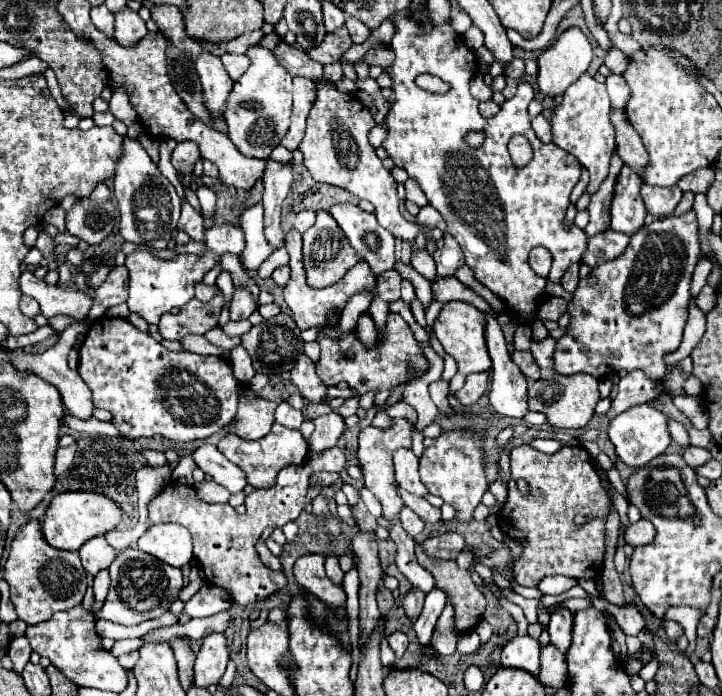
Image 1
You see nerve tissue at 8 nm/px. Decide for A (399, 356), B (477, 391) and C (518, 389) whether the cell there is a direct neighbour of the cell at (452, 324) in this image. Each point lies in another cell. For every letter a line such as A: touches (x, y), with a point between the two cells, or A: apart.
A: apart
B: touches (469, 375)
C: touches (485, 341)

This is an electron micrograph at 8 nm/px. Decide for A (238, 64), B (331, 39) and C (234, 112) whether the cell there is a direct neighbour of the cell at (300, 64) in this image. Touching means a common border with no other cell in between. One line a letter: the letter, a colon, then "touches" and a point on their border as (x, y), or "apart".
A: apart
B: touches (314, 59)
C: touches (280, 63)

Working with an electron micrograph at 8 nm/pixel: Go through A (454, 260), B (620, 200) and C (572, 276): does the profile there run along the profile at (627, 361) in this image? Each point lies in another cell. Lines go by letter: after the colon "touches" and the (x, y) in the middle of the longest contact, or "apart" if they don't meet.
A: apart
B: touches (637, 231)
C: touches (576, 287)

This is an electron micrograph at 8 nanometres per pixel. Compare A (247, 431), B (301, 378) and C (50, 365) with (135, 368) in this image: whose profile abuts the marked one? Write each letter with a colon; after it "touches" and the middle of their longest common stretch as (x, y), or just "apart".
A: touches (238, 404)
B: apart
C: touches (87, 386)

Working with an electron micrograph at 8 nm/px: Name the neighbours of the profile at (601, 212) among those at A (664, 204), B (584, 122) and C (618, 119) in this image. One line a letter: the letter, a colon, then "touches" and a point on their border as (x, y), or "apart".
A: apart
B: touches (607, 172)
C: touches (620, 157)

